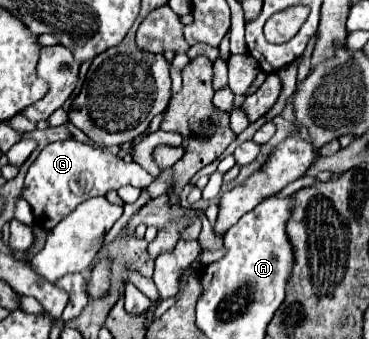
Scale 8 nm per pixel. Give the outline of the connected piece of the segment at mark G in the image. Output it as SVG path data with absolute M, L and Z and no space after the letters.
M65 139L65 141L53 141L49 143L47 147L43 147L43 151L37 155L37 159L31 163L29 171L27 171L27 177L25 177L25 185L23 185L23 197L29 201L31 209L33 209L33 215L35 219L41 219L41 227L43 229L53 229L63 217L67 217L77 205L81 205L83 201L91 199L91 197L97 197L97 195L105 195L107 191L111 189L119 189L123 185L133 185L133 187L147 187L149 183L153 181L153 175L149 175L139 163L131 161L127 163L125 159L117 157L117 155L111 155L103 149L95 149L87 143L79 143L75 139Z

